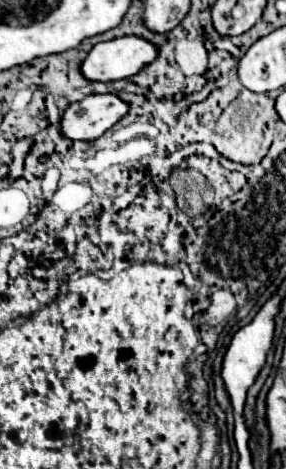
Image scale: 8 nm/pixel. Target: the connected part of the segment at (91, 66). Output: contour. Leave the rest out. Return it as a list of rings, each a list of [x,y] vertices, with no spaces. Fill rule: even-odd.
[[[121,36],[109,42],[95,44],[87,54],[81,72],[95,82],[111,82],[135,76],[159,54],[159,48],[139,36]]]

